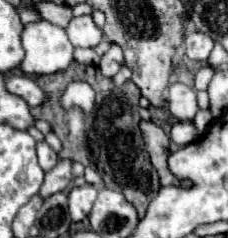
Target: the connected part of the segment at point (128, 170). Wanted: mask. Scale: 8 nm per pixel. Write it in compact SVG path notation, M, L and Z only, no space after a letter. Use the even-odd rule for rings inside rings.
M71 62L71 66L67 70L61 70L61 72L49 74L49 76L39 76L35 80L41 86L41 90L51 96L47 96L41 106L31 108L31 114L35 118L47 120L51 124L53 132L63 142L63 150L57 154L59 160L75 160L75 162L81 162L83 166L93 166L101 174L105 186L123 192L123 196L137 208L139 218L143 218L147 204L157 196L161 184L157 178L157 170L149 162L149 156L145 152L145 144L143 144L143 138L139 132L139 120L141 120L139 88L129 80L123 86L115 86L113 80L103 76L97 66L85 66L79 62ZM73 80L85 80L97 92L97 110L85 122L85 126L87 126L85 136L69 136L67 116L57 104L65 86Z

